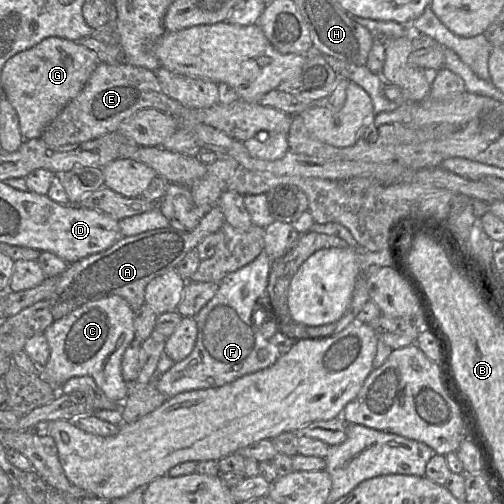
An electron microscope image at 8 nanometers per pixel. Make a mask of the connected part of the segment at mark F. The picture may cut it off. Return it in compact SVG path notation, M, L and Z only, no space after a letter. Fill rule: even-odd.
M263 250L252 262L229 273L215 296L194 316L197 338L192 352L161 375L156 388L167 398L182 392L226 385L272 366L281 356L253 322L257 299L267 294L272 260Z

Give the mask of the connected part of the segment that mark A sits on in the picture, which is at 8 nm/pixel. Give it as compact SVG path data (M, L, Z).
M216 205L192 230L181 231L168 226L122 237L110 248L69 264L59 276L54 292L47 299L54 321L87 302L113 295L124 298L135 312L145 303L147 284L155 277L176 268L189 251L195 249L208 235L218 232L224 222L223 212Z

